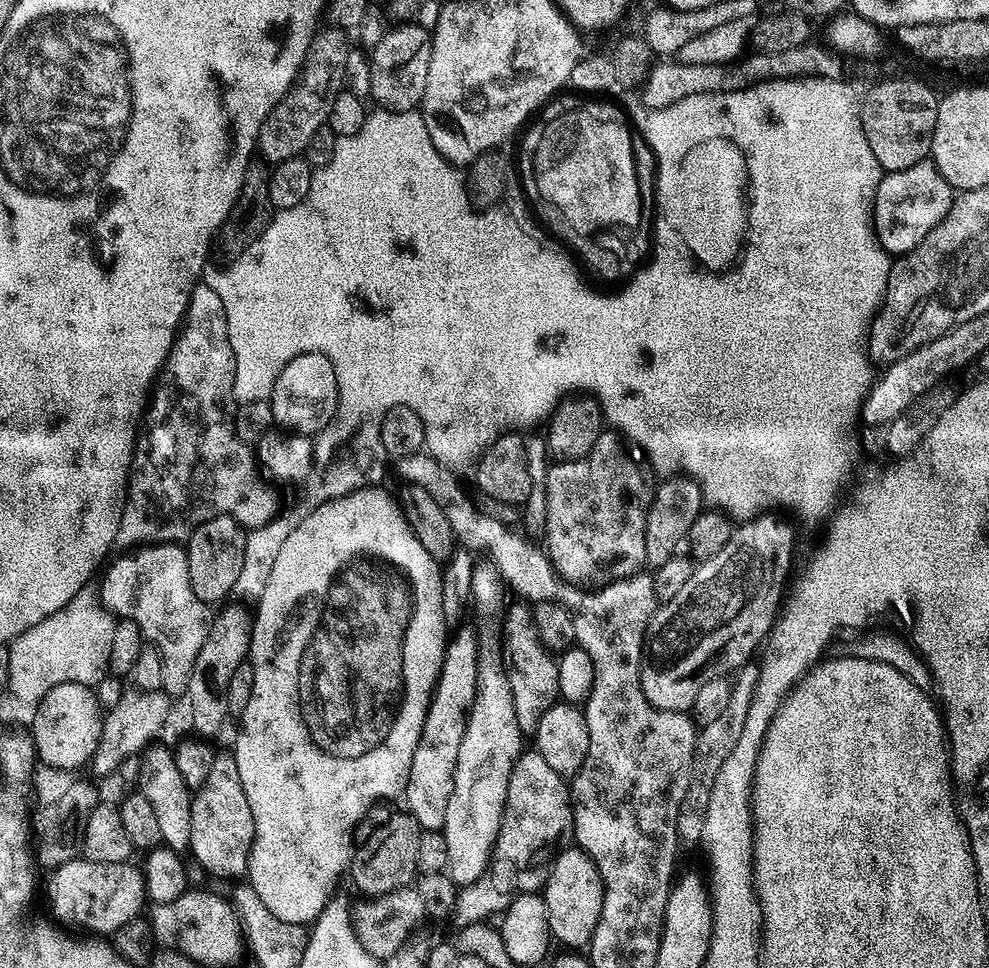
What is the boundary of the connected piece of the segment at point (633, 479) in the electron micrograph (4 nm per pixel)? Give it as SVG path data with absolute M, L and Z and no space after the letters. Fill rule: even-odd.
M605 430L600 433L598 442L594 446L594 450L590 450L588 456L583 456L577 460L561 460L553 463L548 469L548 477L546 478L546 516L543 525L543 531L548 531L548 544L546 543L546 551L551 557L556 567L557 573L566 576L570 580L600 580L599 582L611 582L613 580L622 580L626 576L635 576L641 571L640 567L646 564L646 514L648 513L648 501L650 499L650 484L648 488L648 476L646 464L639 456L635 456L629 445L615 431Z

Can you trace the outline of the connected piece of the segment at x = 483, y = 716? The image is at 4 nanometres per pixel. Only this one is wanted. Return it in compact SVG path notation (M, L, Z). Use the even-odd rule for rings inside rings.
M485 655L482 660L476 698L468 712L462 746L458 746L454 790L446 805L446 822L442 829L448 855L446 872L458 886L473 884L488 869L506 806L512 767L522 751L520 721L515 717L518 700L511 692L512 685L501 657L496 656Z

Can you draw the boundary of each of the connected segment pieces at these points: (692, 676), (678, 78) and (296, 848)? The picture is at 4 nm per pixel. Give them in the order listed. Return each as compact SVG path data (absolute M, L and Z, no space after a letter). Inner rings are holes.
M761 514L733 527L726 546L713 557L697 563L694 574L690 574L690 582L686 582L674 598L663 601L646 622L642 688L655 708L688 712L706 682L735 673L737 668L753 659L752 651L765 643L778 619L778 609L782 604L780 595L784 592L788 567L794 563L793 525L776 515L780 514Z
M809 42L797 46L792 50L783 50L781 53L753 51L749 58L746 70L736 62L731 66L723 64L687 64L676 58L668 58L663 62L653 63L642 84L639 85L640 100L645 109L665 108L674 106L674 102L682 102L682 98L690 98L694 94L710 94L711 92L736 92L739 88L747 87L748 81L762 80L796 80L801 76L821 76L831 80L845 79L849 74L848 64L843 55L831 46ZM844 59L844 60L843 60ZM662 63L662 64L660 64Z
M383 487L360 488L357 492L337 497L318 506L308 518L290 533L282 545L266 588L255 601L256 617L251 617L252 646L250 663L254 670L254 690L250 690L250 702L239 713L240 733L236 736L234 755L238 762L238 778L242 778L242 790L246 790L246 802L250 802L250 814L254 814L256 837L252 843L252 857L248 859L247 883L251 884L267 908L286 923L311 925L337 891L340 875L352 863L354 843L352 831L356 823L368 812L375 800L403 793L404 783L410 774L410 762L414 762L414 750L426 722L428 703L436 689L436 679L444 661L444 649L450 639L443 612L441 565L414 538L410 526L400 510L400 505L383 492Z

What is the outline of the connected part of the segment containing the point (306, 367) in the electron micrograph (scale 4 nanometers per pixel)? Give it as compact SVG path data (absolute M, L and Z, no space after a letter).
M303 352L280 369L278 378L272 383L272 418L281 429L298 432L301 436L315 437L328 427L334 418L338 396L338 378L330 358L321 352Z

